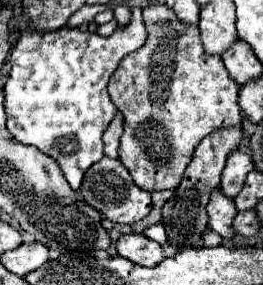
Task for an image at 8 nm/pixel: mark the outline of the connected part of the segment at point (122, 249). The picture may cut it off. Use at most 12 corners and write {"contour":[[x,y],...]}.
{"contour":[[136,233],[116,241],[118,255],[136,265],[158,265],[162,247]]}

